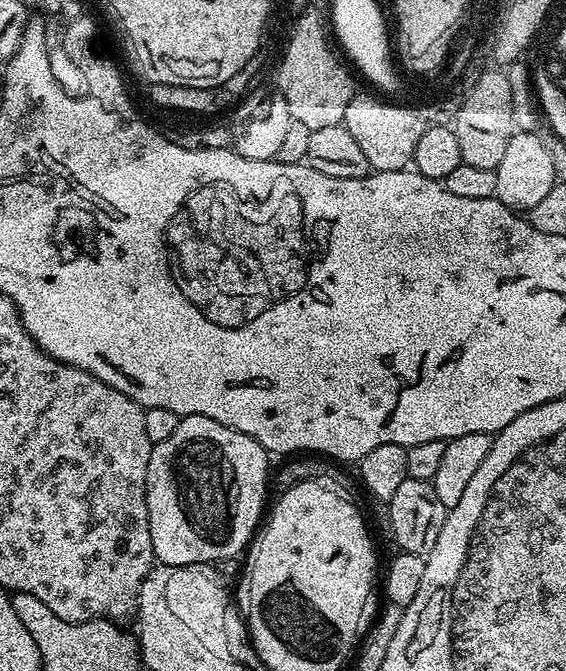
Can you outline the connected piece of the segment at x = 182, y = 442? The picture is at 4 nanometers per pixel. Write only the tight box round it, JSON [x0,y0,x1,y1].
[146,416,270,566]

